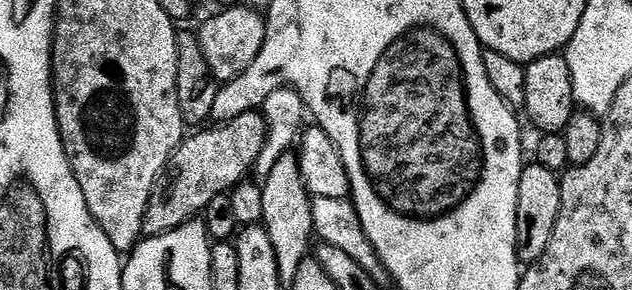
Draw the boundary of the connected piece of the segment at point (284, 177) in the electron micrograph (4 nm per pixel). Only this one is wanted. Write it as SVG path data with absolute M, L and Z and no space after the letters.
M285 155L265 179L263 218L261 221L262 227L266 228L269 234L269 238L273 238L273 248L277 250L277 262L280 269L290 270L294 273L301 270L301 262L305 262L309 258L309 253L313 248L311 240L313 241L315 231L313 210L311 209L312 199L312 195L302 180L298 155Z

